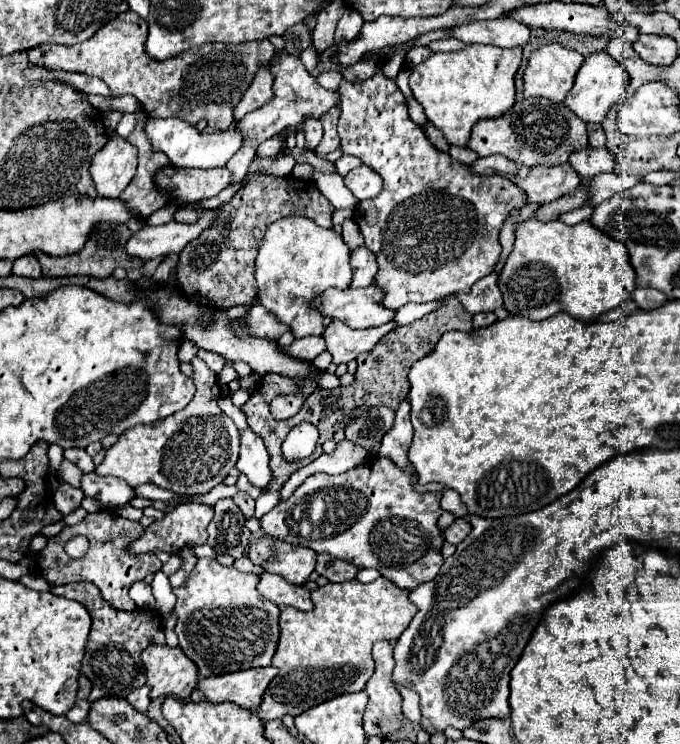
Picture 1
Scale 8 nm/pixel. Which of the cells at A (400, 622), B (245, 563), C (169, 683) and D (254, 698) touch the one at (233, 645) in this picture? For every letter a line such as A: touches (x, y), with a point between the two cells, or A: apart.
A: touches (279, 638)
B: touches (245, 571)
C: touches (191, 661)
D: touches (235, 671)

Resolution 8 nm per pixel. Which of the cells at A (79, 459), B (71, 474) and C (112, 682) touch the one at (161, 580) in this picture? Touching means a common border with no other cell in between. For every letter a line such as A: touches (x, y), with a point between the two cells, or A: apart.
A: apart
B: apart
C: touches (159, 612)

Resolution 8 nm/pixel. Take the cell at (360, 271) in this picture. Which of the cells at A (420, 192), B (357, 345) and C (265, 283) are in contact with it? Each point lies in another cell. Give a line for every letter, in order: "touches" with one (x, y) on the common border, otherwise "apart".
A: touches (376, 260)
B: apart
C: touches (351, 268)

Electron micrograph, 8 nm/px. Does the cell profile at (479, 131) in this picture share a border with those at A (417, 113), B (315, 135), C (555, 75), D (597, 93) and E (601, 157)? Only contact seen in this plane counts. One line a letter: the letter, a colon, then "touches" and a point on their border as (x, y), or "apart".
A: apart
B: apart
C: touches (544, 97)
D: touches (574, 113)
E: touches (575, 151)

